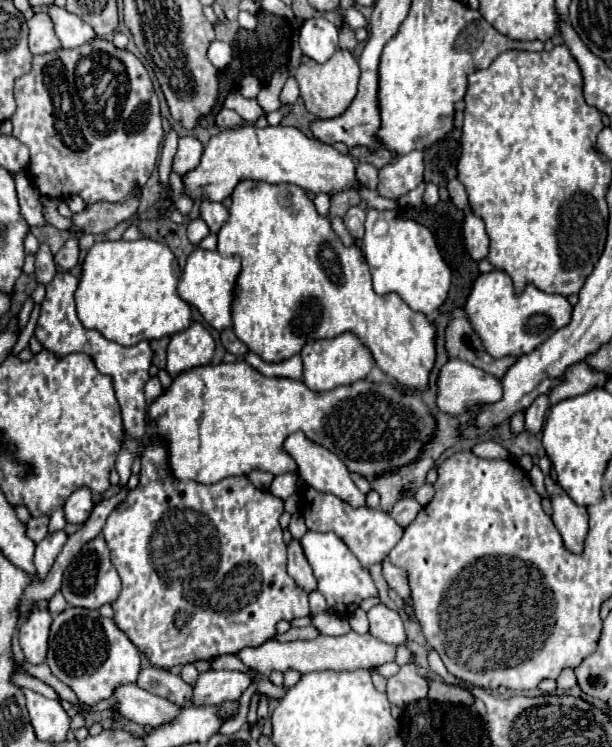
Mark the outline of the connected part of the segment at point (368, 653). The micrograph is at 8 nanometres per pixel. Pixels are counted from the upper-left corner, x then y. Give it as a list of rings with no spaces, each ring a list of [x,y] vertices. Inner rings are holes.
[[[348,632],[344,636],[318,636],[314,640],[292,640],[292,642],[276,642],[270,638],[260,646],[248,646],[248,650],[240,650],[236,654],[248,668],[256,670],[260,676],[268,678],[274,670],[288,672],[296,670],[300,674],[308,672],[322,672],[322,670],[360,670],[360,668],[374,668],[396,660],[396,646],[376,640],[370,634],[356,634]]]

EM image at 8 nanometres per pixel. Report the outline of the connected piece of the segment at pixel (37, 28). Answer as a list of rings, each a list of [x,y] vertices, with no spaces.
[[[36,12],[28,20],[28,28],[30,28],[30,50],[32,50],[32,54],[46,54],[46,52],[54,52],[54,50],[62,48],[60,40],[56,38],[52,18],[48,12]]]

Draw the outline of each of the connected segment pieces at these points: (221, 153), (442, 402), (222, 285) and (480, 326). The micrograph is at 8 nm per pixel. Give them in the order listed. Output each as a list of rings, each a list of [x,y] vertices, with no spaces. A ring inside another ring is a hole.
[[[242,124],[212,136],[202,152],[200,164],[184,174],[182,182],[184,194],[190,200],[220,202],[228,198],[234,186],[244,178],[270,184],[290,182],[314,194],[336,194],[364,188],[364,184],[360,184],[356,178],[356,162],[350,158],[350,154],[340,154],[332,146],[318,142],[316,138],[308,138],[304,132],[292,126],[256,128],[254,124]]]
[[[448,360],[438,372],[436,386],[438,386],[438,394],[436,394],[438,410],[452,414],[452,416],[460,416],[464,412],[478,408],[480,404],[498,402],[502,398],[500,380],[496,376],[472,366],[470,362],[464,362],[464,360]]]
[[[196,248],[186,260],[186,266],[178,284],[178,296],[186,300],[188,304],[196,306],[202,318],[212,328],[216,328],[218,332],[226,330],[232,326],[232,302],[236,296],[240,270],[242,266],[240,266],[238,256],[220,256],[218,252]]]
[[[494,270],[488,274],[480,274],[472,282],[464,312],[472,322],[472,328],[476,330],[478,338],[482,340],[484,350],[492,358],[502,358],[532,352],[538,344],[548,340],[558,328],[570,322],[572,306],[564,296],[544,294],[534,286],[526,286],[526,290],[520,296],[516,296],[510,276],[502,270]]]

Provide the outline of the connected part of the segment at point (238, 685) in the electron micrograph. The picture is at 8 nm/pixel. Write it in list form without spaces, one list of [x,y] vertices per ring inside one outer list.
[[[208,670],[208,672],[202,672],[200,676],[198,676],[198,680],[194,682],[194,692],[192,692],[192,704],[194,706],[218,706],[218,704],[222,704],[224,700],[238,700],[240,696],[242,696],[242,692],[252,684],[252,676],[254,676],[256,672],[252,672],[252,674],[242,674],[242,672],[226,672],[226,670]]]

